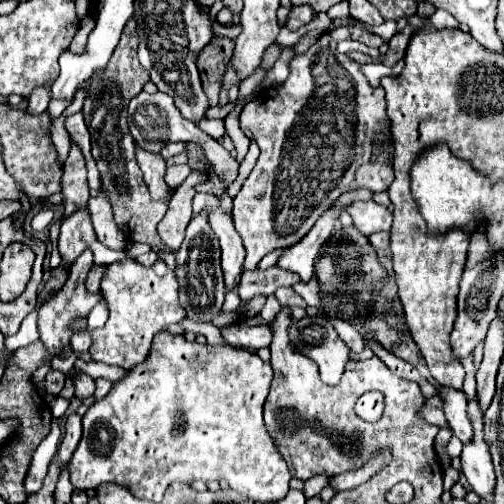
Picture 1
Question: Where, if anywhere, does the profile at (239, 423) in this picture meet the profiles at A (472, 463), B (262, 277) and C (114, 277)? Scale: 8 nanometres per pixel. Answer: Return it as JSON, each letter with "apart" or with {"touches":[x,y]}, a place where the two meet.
{"A":"apart","B":"apart","C":{"touches":[148,352]}}

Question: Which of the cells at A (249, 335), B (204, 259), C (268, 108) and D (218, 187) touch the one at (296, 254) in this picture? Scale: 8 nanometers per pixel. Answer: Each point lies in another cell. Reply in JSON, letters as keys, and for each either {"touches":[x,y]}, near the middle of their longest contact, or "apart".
{"A":"apart","B":"apart","C":{"touches":[309,229]},"D":"apart"}

